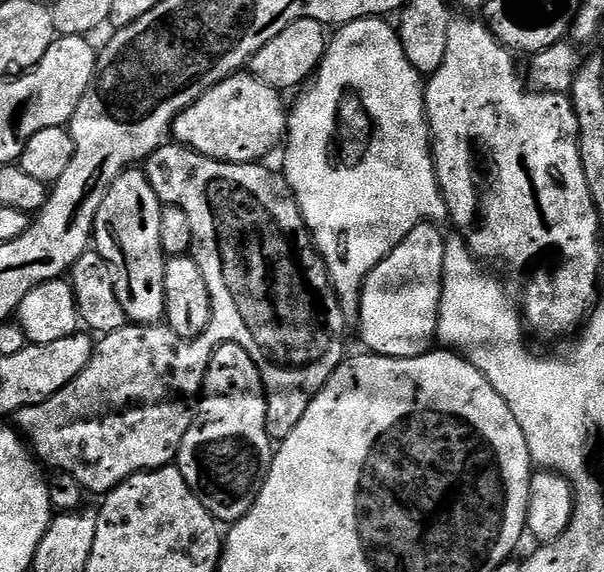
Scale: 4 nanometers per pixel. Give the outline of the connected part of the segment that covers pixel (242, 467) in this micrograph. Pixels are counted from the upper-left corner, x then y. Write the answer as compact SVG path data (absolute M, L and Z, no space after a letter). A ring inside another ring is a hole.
M222 342L213 351L209 367L205 370L203 389L195 406L193 423L191 428L187 428L187 436L183 436L175 459L179 472L183 472L183 480L187 480L187 488L199 496L199 504L203 504L203 508L207 508L207 512L211 512L218 523L232 524L245 518L259 496L275 453L275 442L270 438L266 424L265 385L259 376L255 360L251 360L251 356L247 356L239 344Z

